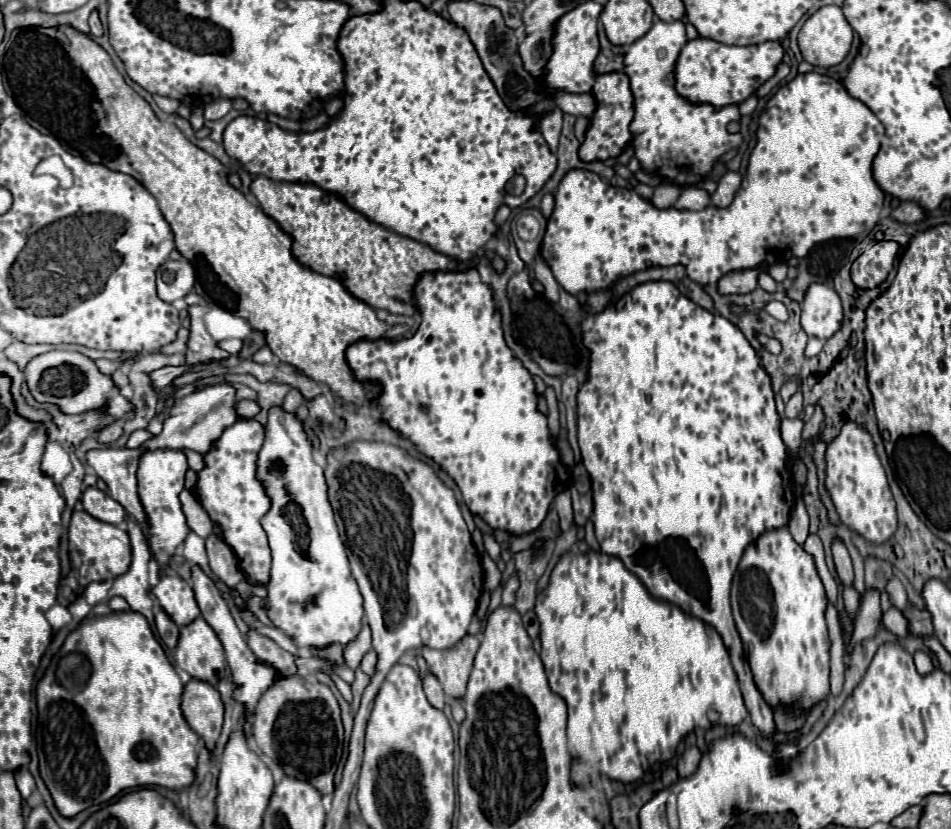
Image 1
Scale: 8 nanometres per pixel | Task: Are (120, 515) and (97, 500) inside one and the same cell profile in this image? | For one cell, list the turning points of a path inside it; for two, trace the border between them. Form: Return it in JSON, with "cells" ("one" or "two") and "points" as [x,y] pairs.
{"cells":"one","points":[[109,515]]}

